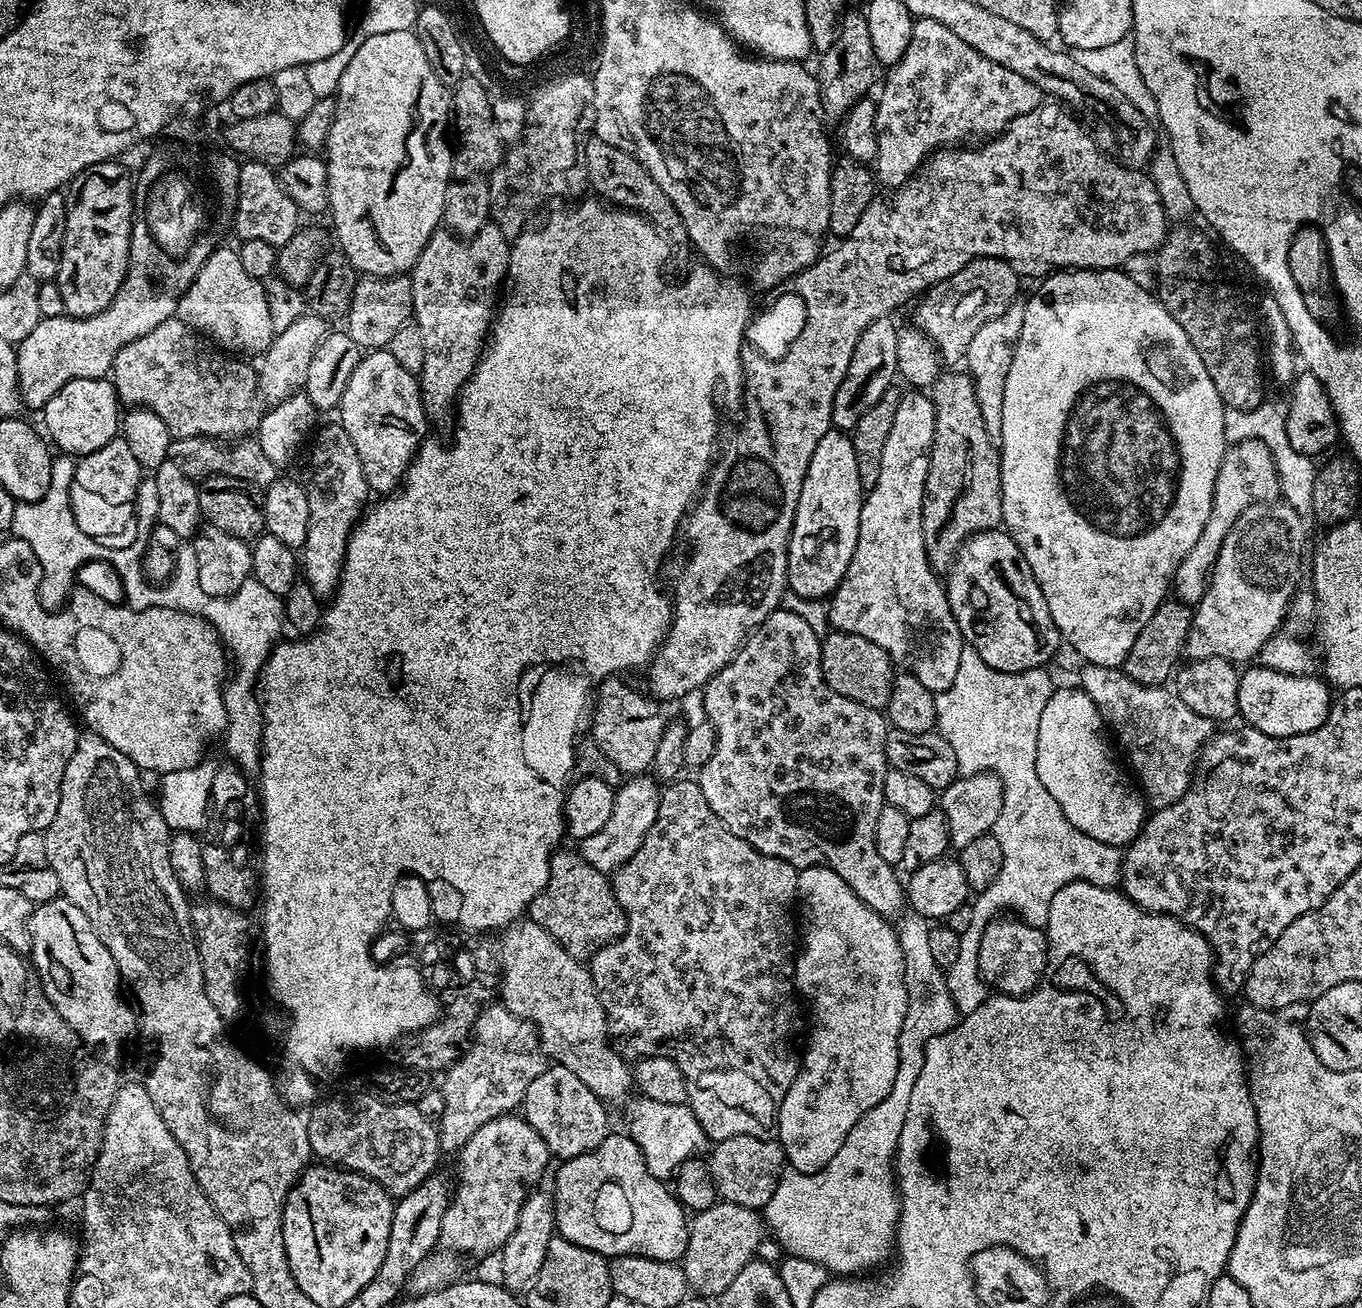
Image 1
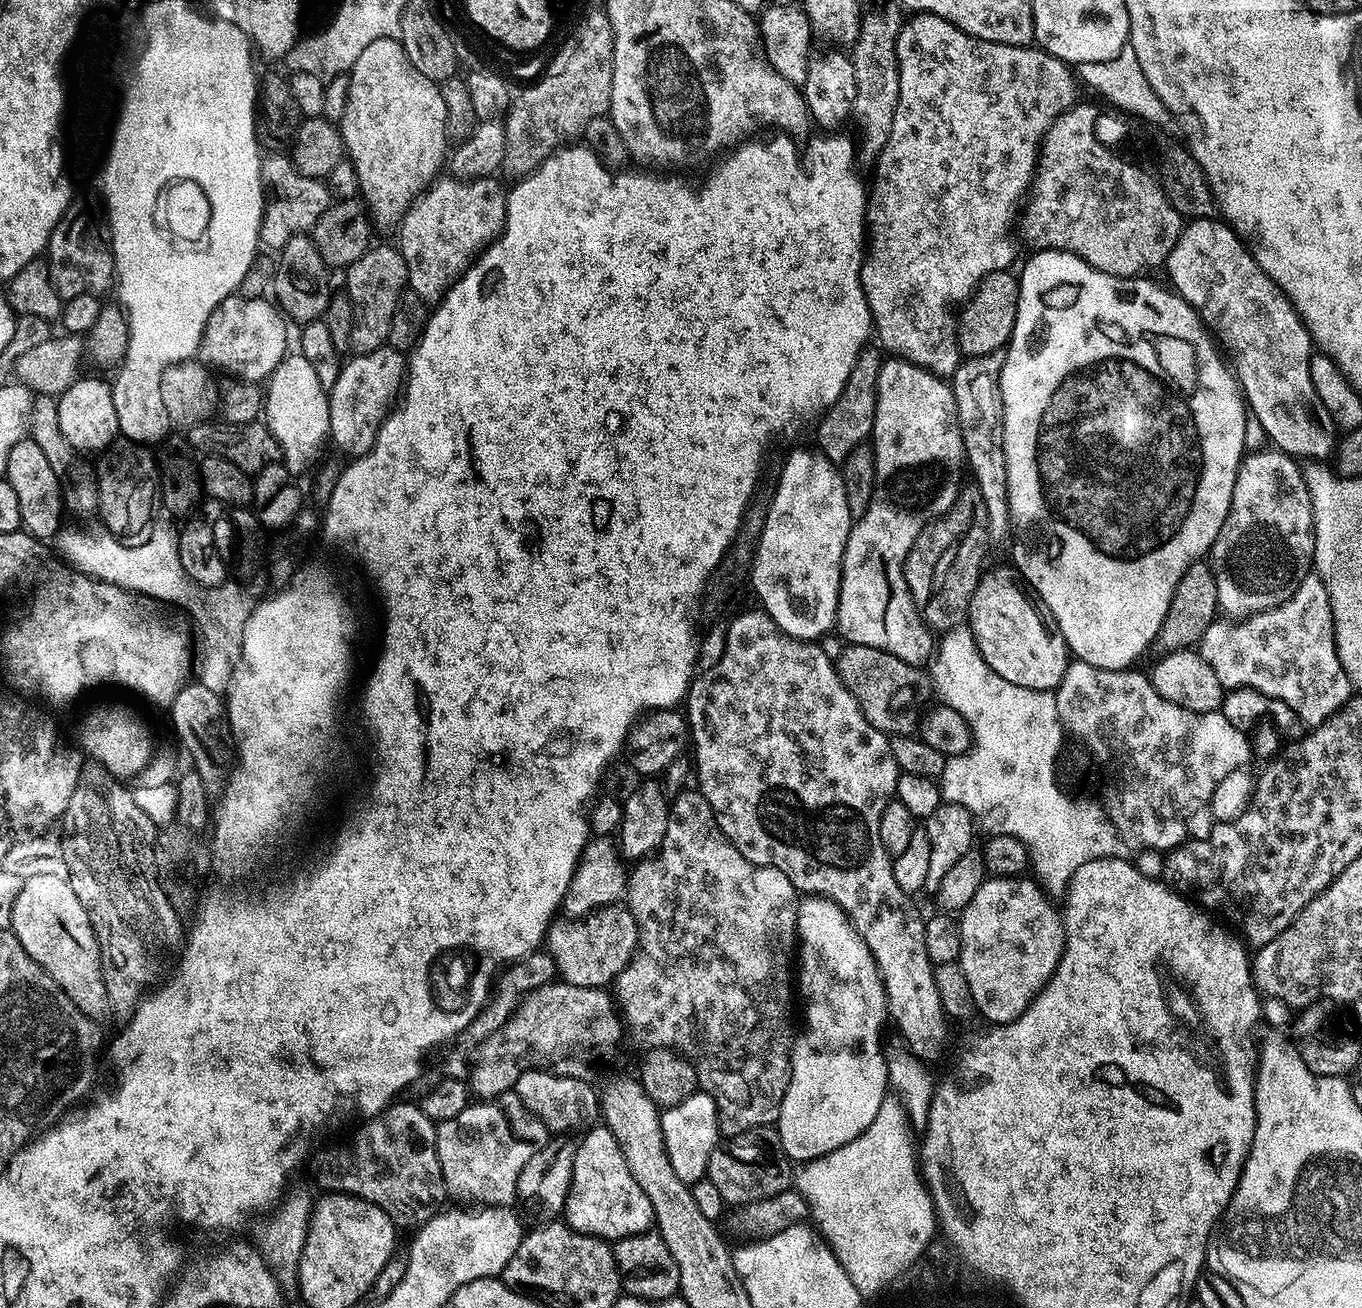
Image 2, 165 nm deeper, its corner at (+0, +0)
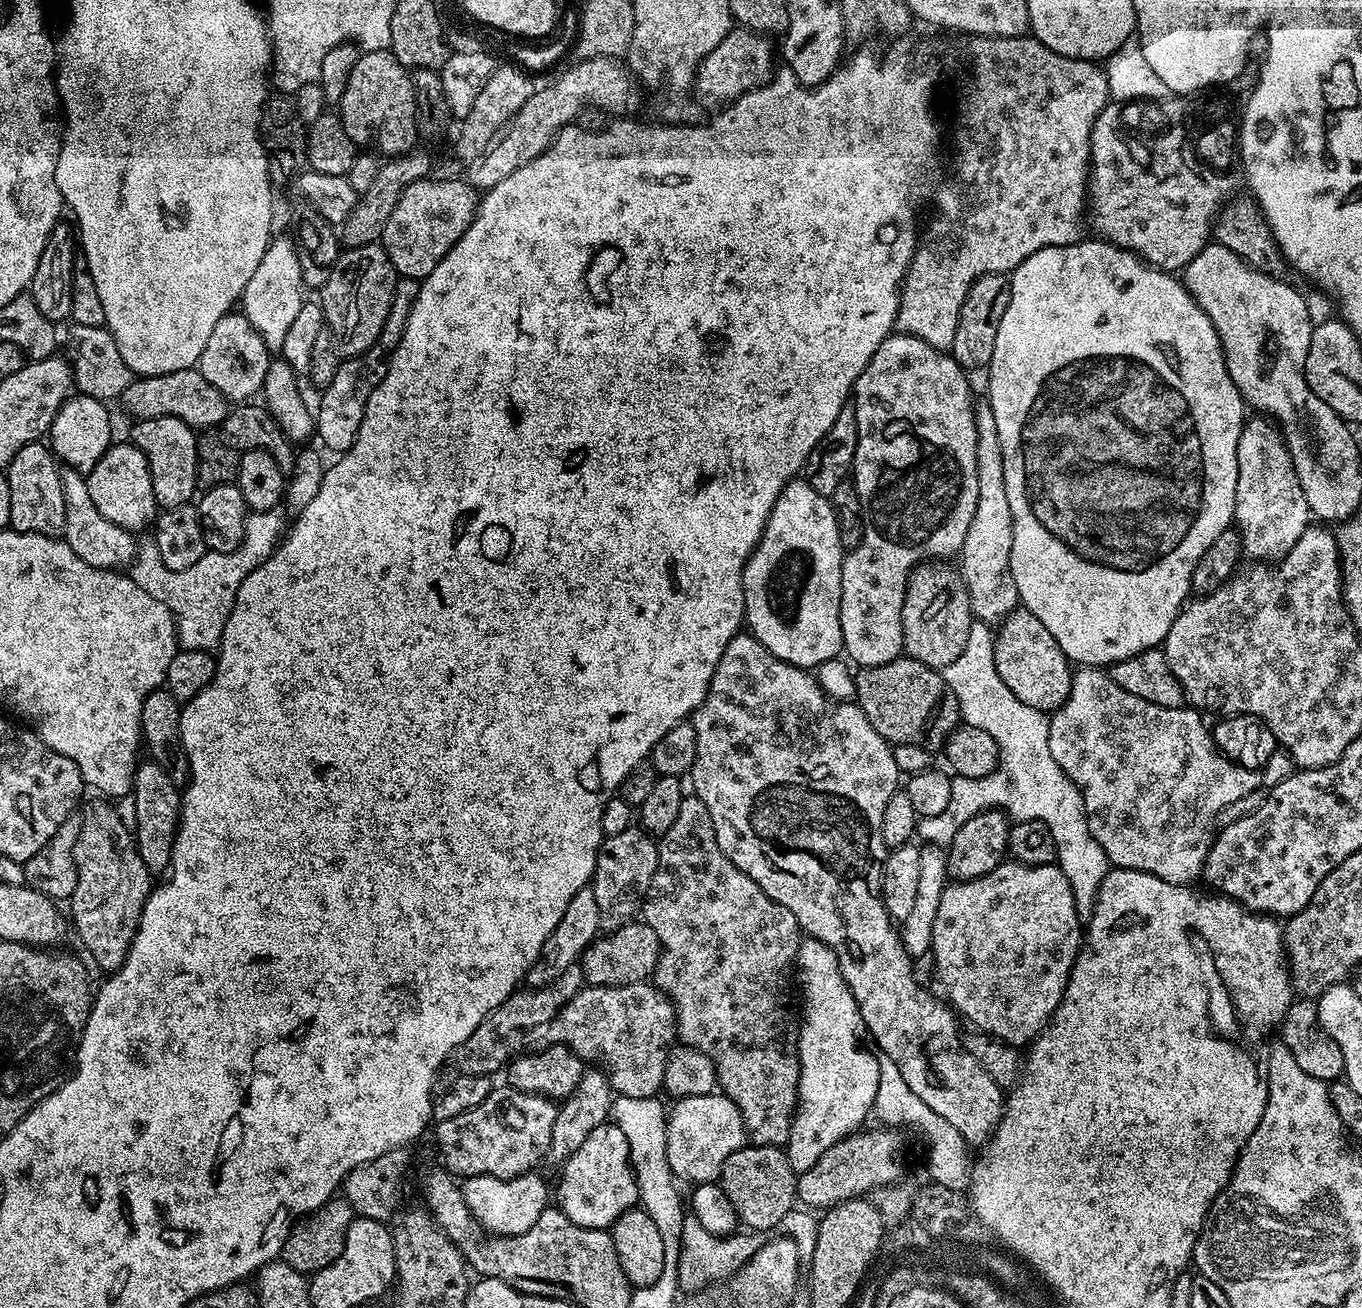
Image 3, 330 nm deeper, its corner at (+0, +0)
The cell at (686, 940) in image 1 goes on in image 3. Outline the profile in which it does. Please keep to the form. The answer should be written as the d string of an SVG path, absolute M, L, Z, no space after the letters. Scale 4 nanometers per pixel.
M694 794L685 795L681 808L678 809L678 822L666 830L664 836L659 837L658 847L660 850L660 865L656 867L656 873L652 876L652 884L648 888L648 894L644 897L642 905L642 920L651 926L654 934L658 934L660 942L660 960L656 964L654 973L655 987L659 988L676 1009L676 1034L681 1044L688 1044L692 1048L702 1050L714 1062L716 1067L716 1083L719 1091L729 1096L738 1106L742 1114L744 1131L750 1137L752 1144L770 1144L773 1146L787 1145L792 1129L792 1118L796 1115L796 1101L799 1100L800 1086L800 1025L798 1012L792 1009L792 988L794 992L794 965L796 963L796 951L800 948L802 929L799 922L774 898L770 898L718 846L718 838L714 834L714 822L710 822L710 810L706 810L706 802L702 802Z

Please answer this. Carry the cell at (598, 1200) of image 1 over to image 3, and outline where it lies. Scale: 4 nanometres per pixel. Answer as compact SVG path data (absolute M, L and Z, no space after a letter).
M615 1123L598 1126L563 1164L558 1207L568 1215L570 1222L583 1228L608 1230L626 1210L637 1207L639 1188L632 1172L630 1150L625 1135Z

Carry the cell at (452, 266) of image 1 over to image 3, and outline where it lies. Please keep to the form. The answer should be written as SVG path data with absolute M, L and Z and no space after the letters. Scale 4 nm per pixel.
M425 178L414 182L398 198L394 214L386 222L379 243L386 250L392 267L401 277L409 276L415 282L423 282L434 266L446 258L446 254L462 238L462 234L476 219L478 192L471 184L460 180L432 180Z

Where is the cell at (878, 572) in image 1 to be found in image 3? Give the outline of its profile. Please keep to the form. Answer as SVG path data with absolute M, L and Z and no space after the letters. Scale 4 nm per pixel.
M890 334L874 350L874 358L870 358L866 370L856 379L858 446L850 476L860 495L861 506L871 516L870 522L865 523L862 542L844 557L840 621L843 651L860 668L882 666L904 652L902 606L913 568L929 558L955 557L966 538L966 530L970 530L978 506L978 434L968 376L947 351L930 346L920 338Z

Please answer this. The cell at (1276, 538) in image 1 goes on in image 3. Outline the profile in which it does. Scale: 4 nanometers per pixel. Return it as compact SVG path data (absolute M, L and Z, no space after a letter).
M1249 419L1238 438L1238 486L1236 487L1236 514L1234 527L1240 534L1240 547L1243 555L1252 562L1279 562L1302 538L1310 526L1310 513L1306 494L1302 494L1302 482L1294 470L1294 462L1279 427L1271 419Z

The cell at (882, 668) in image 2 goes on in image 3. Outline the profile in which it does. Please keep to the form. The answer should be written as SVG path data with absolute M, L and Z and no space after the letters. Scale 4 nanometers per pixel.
M901 654L896 660L886 662L882 666L860 668L854 676L856 682L855 703L866 714L870 726L882 734L882 738L889 744L913 744L929 750L940 750L944 741L961 723L960 703L953 692L946 691L944 677L937 669L918 662L914 657Z

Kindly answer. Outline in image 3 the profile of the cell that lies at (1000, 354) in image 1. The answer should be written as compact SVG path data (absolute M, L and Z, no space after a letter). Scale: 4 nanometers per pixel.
M987 399L975 401L972 409L974 424L978 434L976 443L976 465L978 466L978 506L974 510L974 518L970 522L970 530L966 530L966 538L958 553L958 576L962 588L969 594L970 606L975 619L983 620L989 626L999 625L1020 604L1018 586L1010 570L1010 550L1014 546L1014 526L1010 514L1010 501L1006 499L1006 470L1002 466L1002 442L998 442L998 422L994 418L994 410Z

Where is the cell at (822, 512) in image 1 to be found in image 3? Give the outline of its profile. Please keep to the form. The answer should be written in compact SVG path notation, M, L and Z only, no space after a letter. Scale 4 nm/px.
M803 478L790 481L782 490L782 494L778 494L778 502L774 502L774 510L770 510L770 518L766 522L764 533L760 535L756 549L752 551L744 567L744 618L747 627L752 627L749 628L751 635L756 636L758 642L762 642L762 646L766 646L766 650L771 656L777 656L778 659L785 660L788 664L799 668L816 670L827 660L837 659L841 655L844 639L842 638L842 622L840 621L840 599L842 598L842 566L845 555L846 549L840 544L838 522L832 509L831 499L818 494L818 490L810 487L808 481Z

